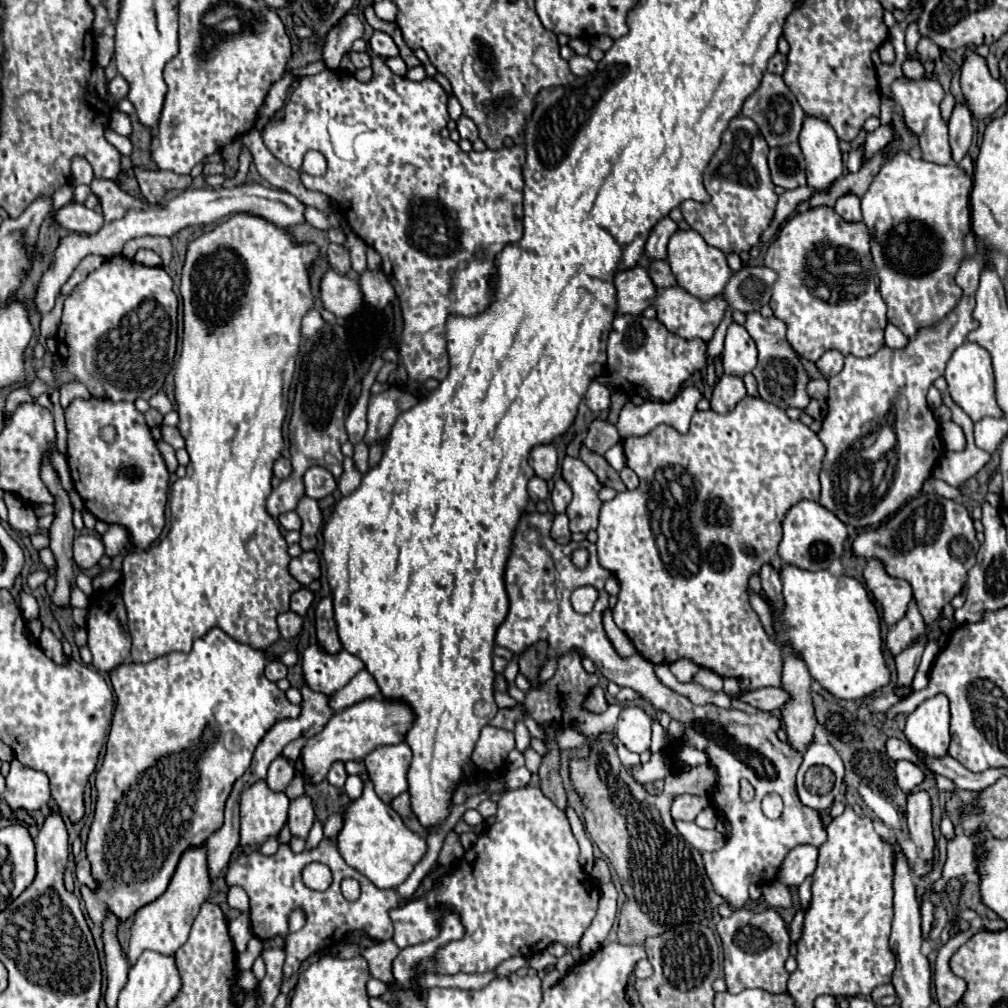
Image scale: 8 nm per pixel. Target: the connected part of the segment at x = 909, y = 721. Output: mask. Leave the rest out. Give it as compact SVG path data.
M946 695L926 699L906 717L904 735L914 749L928 757L946 755L950 745L950 707Z

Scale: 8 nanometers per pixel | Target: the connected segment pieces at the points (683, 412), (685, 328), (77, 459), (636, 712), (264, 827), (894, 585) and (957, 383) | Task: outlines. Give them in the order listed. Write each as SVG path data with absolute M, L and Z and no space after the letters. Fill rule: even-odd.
M684 387L670 403L646 401L644 405L624 405L616 423L620 439L624 441L628 437L644 437L662 423L686 433L700 399L702 393L696 387Z
M668 287L668 289L658 289L656 293L656 301L654 301L658 319L676 335L684 337L684 339L702 339L702 341L710 341L716 327L720 325L724 311L726 311L726 301L724 297L716 297L712 301L700 301L696 297L692 297L688 291L684 291L682 287Z
M74 399L66 409L66 427L70 475L84 507L108 525L122 525L128 531L134 549L148 549L165 526L168 469L150 435L144 415L128 401ZM106 425L116 427L116 439L112 443L106 443L100 437L100 429ZM126 469L140 473L140 479L128 479Z
M626 705L618 717L616 735L628 751L640 755L644 751L650 751L652 721L640 707Z
M266 779L256 781L252 787L246 787L242 791L242 803L240 803L240 845L262 845L268 837L278 835L280 829L286 823L288 817L288 805L290 799L284 791L272 791L266 783Z
M868 561L864 569L864 581L876 603L880 605L882 619L888 627L894 627L908 611L908 603L912 601L912 589L904 579L892 579L880 561Z
M962 343L960 347L954 349L952 357L948 359L946 365L946 373L944 379L948 383L948 393L952 397L952 401L972 419L972 421L980 421L982 417L1002 417L1002 411L996 403L994 397L994 373L992 373L992 361L990 355L984 347L980 347L978 343Z

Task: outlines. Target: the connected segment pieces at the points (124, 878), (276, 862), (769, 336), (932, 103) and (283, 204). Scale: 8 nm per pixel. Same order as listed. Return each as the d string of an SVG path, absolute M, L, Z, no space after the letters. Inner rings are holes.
M210 629L204 637L196 639L192 645L190 653L170 653L164 657L158 657L150 663L122 663L120 667L116 667L112 671L112 687L116 693L116 711L112 717L112 729L110 729L110 737L106 743L106 755L104 755L104 763L96 775L96 811L94 811L94 821L90 825L90 833L88 833L88 843L86 843L86 853L88 853L88 861L92 863L92 875L98 881L98 891L92 893L90 889L82 887L82 899L86 903L88 915L94 923L102 923L104 915L106 915L106 907L120 919L128 919L132 917L144 905L156 901L168 887L176 865L182 857L182 853L188 847L202 847L206 843L206 839L216 833L216 827L220 827L220 823L224 821L224 803L232 791L232 785L238 777L244 775L244 771L248 769L254 749L260 743L260 739L266 735L268 727L272 727L278 719L290 719L290 717L298 717L300 715L300 705L292 705L284 691L276 691L274 683L270 683L264 677L264 667L270 659L266 659L264 651L256 651L250 645L244 643L236 643L234 639L230 639L224 631L220 629Z
M334 837L322 839L318 843L318 847L306 849L302 853L292 853L292 849L288 845L280 845L280 849L270 857L262 855L260 851L240 853L234 861L230 861L230 867L226 873L226 885L228 887L238 885L248 893L248 897L250 897L250 925L252 925L252 935L256 939L268 941L278 935L284 939L284 953L286 953L286 961L284 961L284 969L282 969L284 981L294 973L294 967L300 967L300 963L304 959L334 945L336 939L340 943L344 933L348 933L348 931L364 931L366 935L370 935L376 941L392 939L392 921L388 917L388 911L400 905L400 899L394 889L382 891L376 885L372 885L362 873L358 873L356 869L346 865L340 851L336 851ZM312 861L326 863L332 869L334 881L322 893L308 889L300 879L304 865L308 865ZM344 877L352 877L360 883L362 893L356 901L346 901L342 897L340 883ZM298 907L302 907L306 911L308 921L298 933L290 933L288 931L288 915L290 915L290 911L294 911Z
M754 311L754 313L746 313L744 327L748 329L750 337L754 339L756 347L758 347L758 365L754 367L752 373L758 381L760 397L780 409L788 409L788 407L804 409L810 403L810 397L806 393L808 373L804 371L802 363L798 361L796 351L786 341L786 325L782 321L778 321L776 317L764 319L758 311Z
M900 77L892 83L892 93L896 103L900 105L902 113L904 113L904 121L906 125L916 133L920 149L922 149L922 157L930 163L938 163L938 165L948 165L952 163L952 153L950 153L950 143L948 143L948 123L942 119L940 115L940 103L944 99L944 89L938 81L930 81L930 79L908 79L908 77Z
M96 179L92 181L92 193L100 197L100 205L104 211L104 227L96 235L68 235L62 239L60 247L56 249L56 257L52 267L42 275L38 293L36 293L36 307L40 313L48 313L54 307L54 301L58 297L60 287L70 279L72 271L76 265L82 261L82 257L96 253L102 257L114 257L122 253L122 247L126 241L134 237L144 237L144 235L164 235L172 237L180 229L188 225L204 225L204 223L214 223L226 215L232 213L248 213L254 217L262 217L278 227L290 227L304 223L304 205L290 193L280 191L280 189L268 189L262 185L240 185L232 189L186 189L172 201L166 201L166 205L148 205L142 203L140 199L134 199L132 195L124 193L116 181L112 179Z

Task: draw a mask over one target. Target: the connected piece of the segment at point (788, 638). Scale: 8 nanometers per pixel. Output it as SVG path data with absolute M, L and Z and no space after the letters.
M784 565L784 567L780 569L780 579L782 579L782 585L784 585L784 587L782 587L784 609L782 609L782 611L774 611L774 607L770 607L770 613L772 613L772 627L774 627L774 633L776 633L776 643L778 643L780 647L782 647L782 645L790 645L790 647L802 657L802 661L806 663L810 677L814 677L814 679L816 679L816 681L818 681L828 693L832 693L832 695L838 697L838 699L862 699L862 697L874 693L876 689L888 685L888 681L890 681L890 671L888 671L888 667L886 667L886 663L884 663L884 657L882 657L880 617L878 617L878 611L876 611L874 603L868 599L866 589L864 589L854 577L848 577L848 575L840 575L840 577L836 577L836 575L828 573L826 569L822 569L822 571L804 571L804 569L800 569L800 567Z

